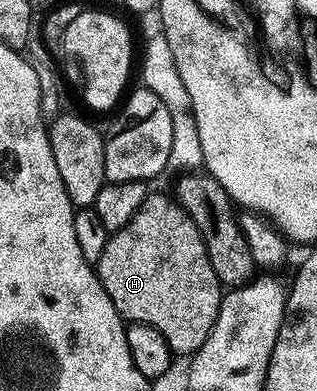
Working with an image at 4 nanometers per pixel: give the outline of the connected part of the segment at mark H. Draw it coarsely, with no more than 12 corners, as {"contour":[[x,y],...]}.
{"contour":[[148,193],[97,273],[172,355],[205,344],[225,290],[203,231]]}

